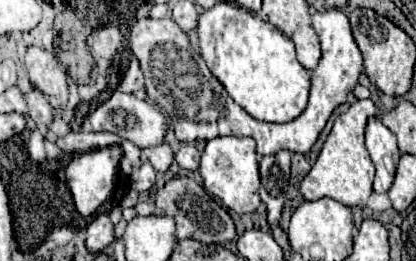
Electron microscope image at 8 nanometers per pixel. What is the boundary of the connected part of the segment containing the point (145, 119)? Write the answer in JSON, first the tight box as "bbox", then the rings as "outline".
{"bbox":[88,90,168,148],"outline":[[[118,90],[112,94],[112,98],[108,102],[104,102],[100,108],[96,108],[96,112],[88,116],[88,120],[90,120],[92,130],[120,134],[122,138],[134,142],[138,148],[148,148],[148,146],[162,144],[164,136],[166,136],[166,130],[168,130],[168,120],[160,110],[156,110],[156,106],[152,106],[146,100],[140,100],[132,94],[118,92]]]}

